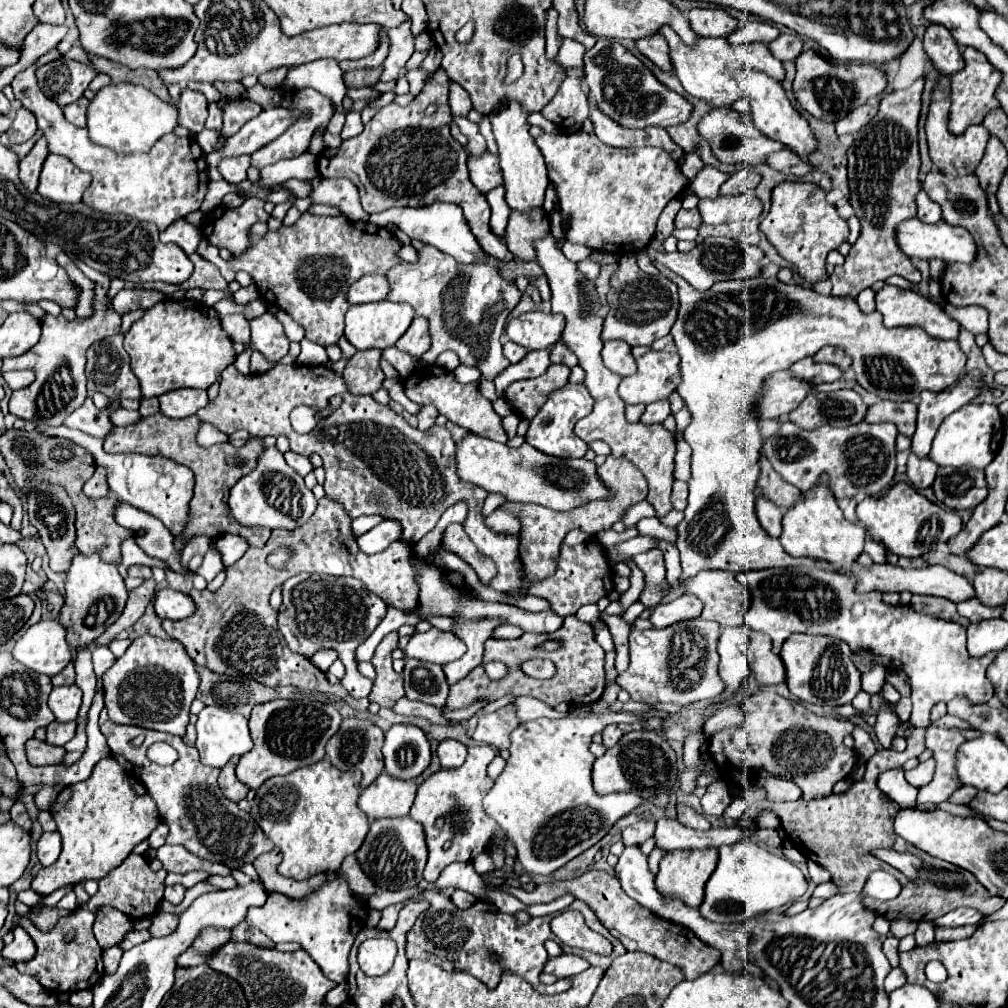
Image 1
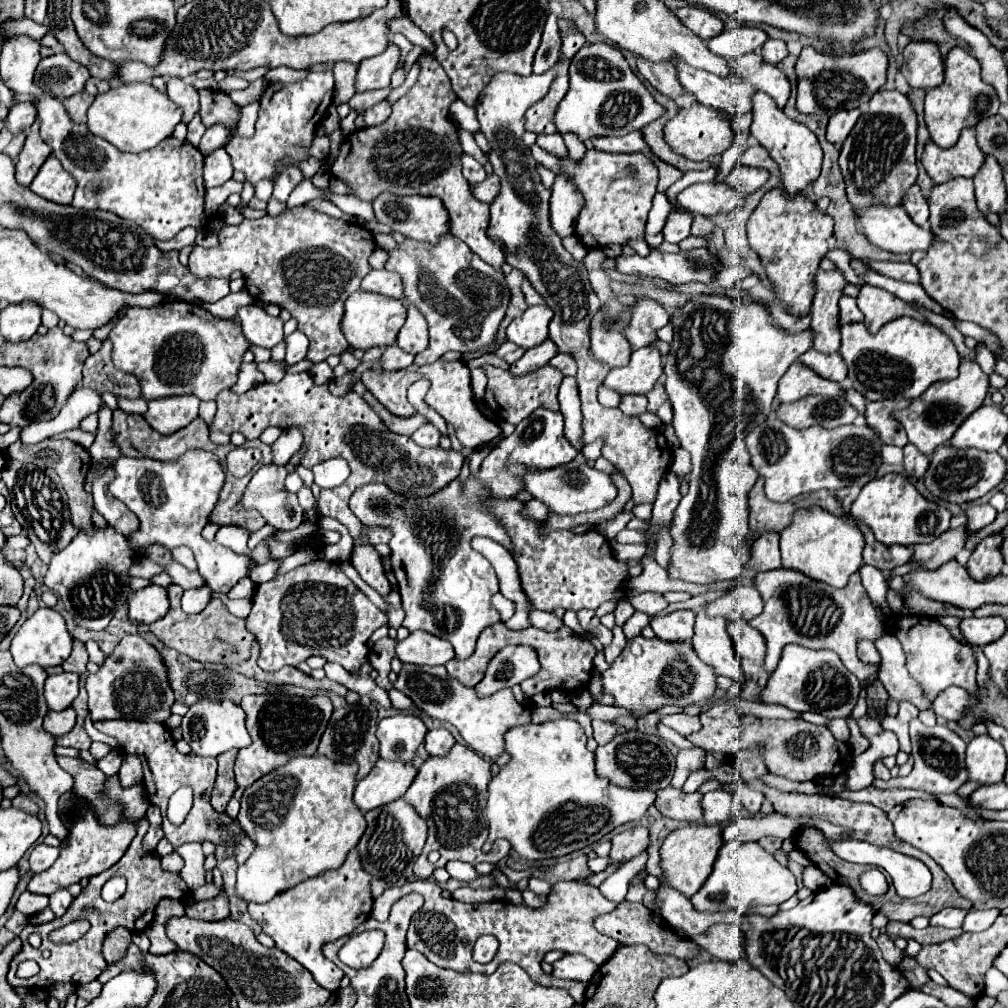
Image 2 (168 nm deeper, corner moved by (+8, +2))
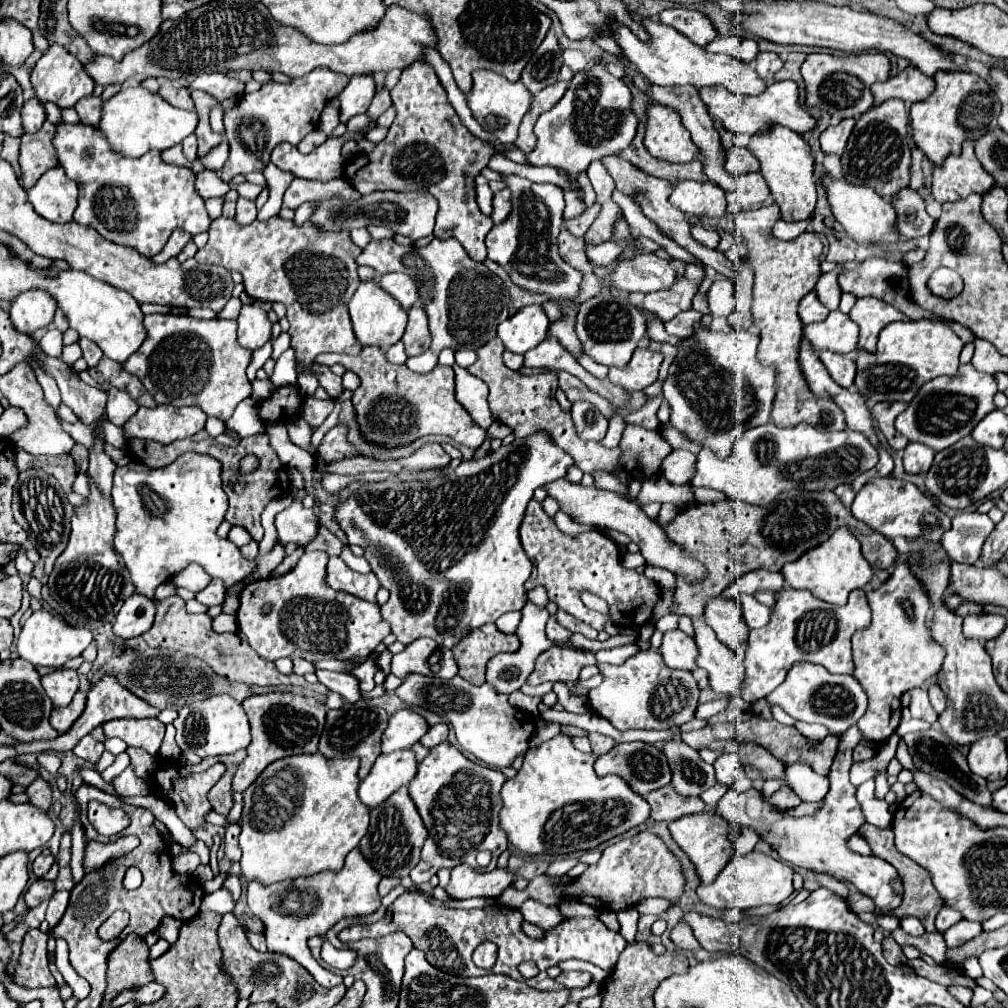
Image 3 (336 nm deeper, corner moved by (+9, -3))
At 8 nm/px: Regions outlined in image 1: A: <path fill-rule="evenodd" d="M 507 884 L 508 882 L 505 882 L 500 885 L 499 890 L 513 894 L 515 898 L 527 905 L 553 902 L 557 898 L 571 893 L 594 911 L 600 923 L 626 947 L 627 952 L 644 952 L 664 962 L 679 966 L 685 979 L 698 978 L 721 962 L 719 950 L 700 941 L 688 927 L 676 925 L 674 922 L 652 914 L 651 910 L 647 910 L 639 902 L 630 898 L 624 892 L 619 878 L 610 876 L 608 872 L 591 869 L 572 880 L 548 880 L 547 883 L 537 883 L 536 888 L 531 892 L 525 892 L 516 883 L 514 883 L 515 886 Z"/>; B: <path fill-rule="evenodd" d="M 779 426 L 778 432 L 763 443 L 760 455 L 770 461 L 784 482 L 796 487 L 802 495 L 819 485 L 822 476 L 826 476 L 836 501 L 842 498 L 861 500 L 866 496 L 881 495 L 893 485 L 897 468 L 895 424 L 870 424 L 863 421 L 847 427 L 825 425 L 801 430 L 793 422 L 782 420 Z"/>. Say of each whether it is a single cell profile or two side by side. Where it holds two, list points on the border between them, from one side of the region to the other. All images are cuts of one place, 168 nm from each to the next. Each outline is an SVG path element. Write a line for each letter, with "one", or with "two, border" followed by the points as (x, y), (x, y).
A: one
B: one

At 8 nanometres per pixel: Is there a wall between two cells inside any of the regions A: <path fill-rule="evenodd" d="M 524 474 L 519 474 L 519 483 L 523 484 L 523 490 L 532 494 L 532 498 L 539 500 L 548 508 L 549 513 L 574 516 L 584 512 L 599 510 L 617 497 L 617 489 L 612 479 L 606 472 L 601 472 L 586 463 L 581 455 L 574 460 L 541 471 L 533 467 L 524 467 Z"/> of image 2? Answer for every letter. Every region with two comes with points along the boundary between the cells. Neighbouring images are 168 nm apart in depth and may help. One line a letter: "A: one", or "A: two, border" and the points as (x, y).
A: one

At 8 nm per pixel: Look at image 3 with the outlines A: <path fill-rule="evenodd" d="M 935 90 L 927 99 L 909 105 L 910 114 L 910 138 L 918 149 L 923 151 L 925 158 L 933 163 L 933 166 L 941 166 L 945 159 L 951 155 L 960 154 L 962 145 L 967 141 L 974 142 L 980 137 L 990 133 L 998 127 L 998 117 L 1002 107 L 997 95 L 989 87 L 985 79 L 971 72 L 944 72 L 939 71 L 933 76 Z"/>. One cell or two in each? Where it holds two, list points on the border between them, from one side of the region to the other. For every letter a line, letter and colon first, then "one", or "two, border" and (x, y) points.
A: one

